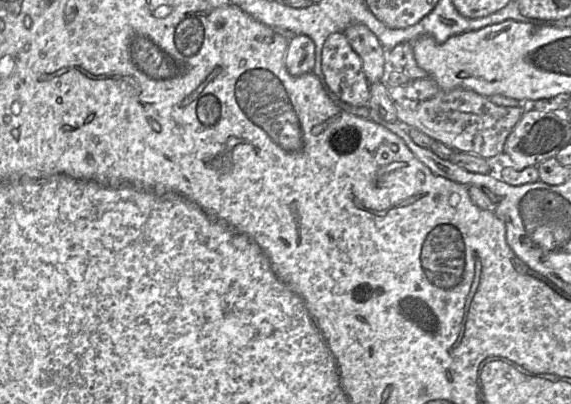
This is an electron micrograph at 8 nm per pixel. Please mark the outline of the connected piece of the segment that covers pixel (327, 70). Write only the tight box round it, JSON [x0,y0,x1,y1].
[322,33,370,107]

